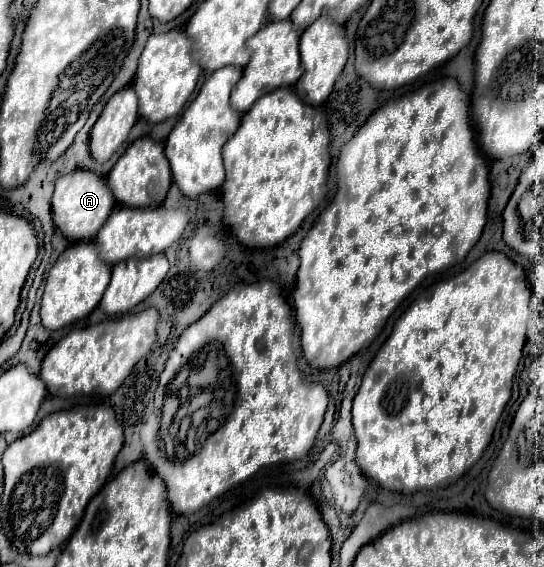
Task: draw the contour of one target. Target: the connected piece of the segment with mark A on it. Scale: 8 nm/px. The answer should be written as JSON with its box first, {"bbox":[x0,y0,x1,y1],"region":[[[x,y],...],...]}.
{"bbox":[51,169,115,241],"region":[[[77,169],[61,177],[61,181],[57,181],[53,203],[51,203],[53,223],[69,241],[91,241],[101,229],[101,225],[107,221],[113,205],[115,205],[115,199],[105,177],[93,171]]]}

